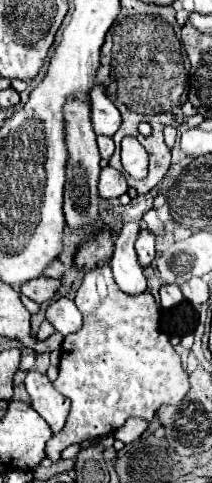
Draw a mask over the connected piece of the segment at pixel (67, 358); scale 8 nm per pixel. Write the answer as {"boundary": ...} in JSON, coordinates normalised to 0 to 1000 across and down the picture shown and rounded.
{"boundary":[[[476,545],[401,561],[382,594],[354,611],[354,631],[392,648],[392,677],[307,698],[288,714],[278,781],[250,789],[250,801],[335,826],[335,855],[288,896],[259,896],[222,913],[222,946],[241,954],[269,954],[307,925],[401,909],[448,909],[467,901],[514,901],[618,863],[656,863],[703,876],[759,839],[825,839],[892,810],[892,781],[863,768],[854,743],[797,710],[797,698],[750,681],[741,627],[703,602],[656,611],[580,607],[533,582],[514,549]]]}

